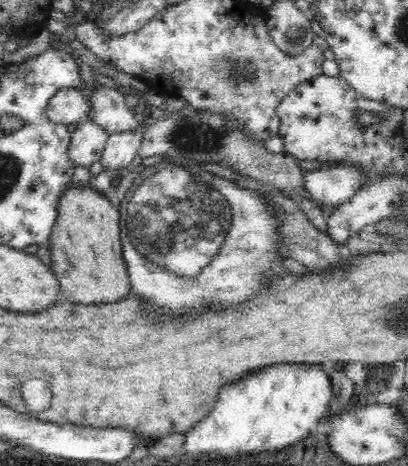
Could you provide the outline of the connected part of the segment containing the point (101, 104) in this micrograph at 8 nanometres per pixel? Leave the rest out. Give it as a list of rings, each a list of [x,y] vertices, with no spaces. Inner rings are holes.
[[[99,87],[89,96],[90,108],[87,118],[100,125],[107,133],[113,135],[141,130],[144,135],[146,126],[138,123],[135,112],[127,106],[125,94],[113,88]]]

